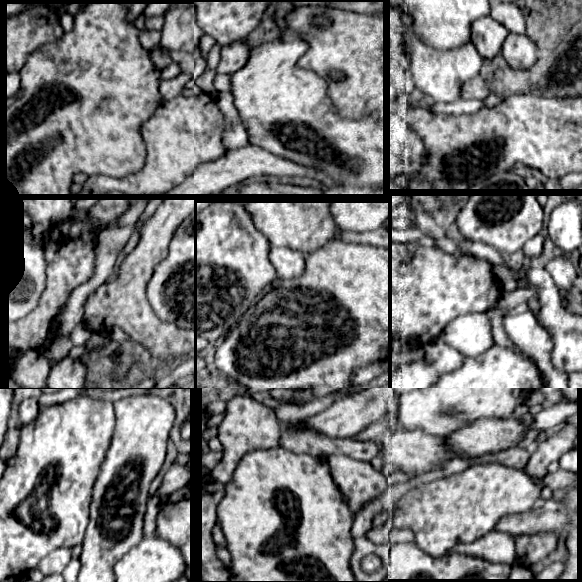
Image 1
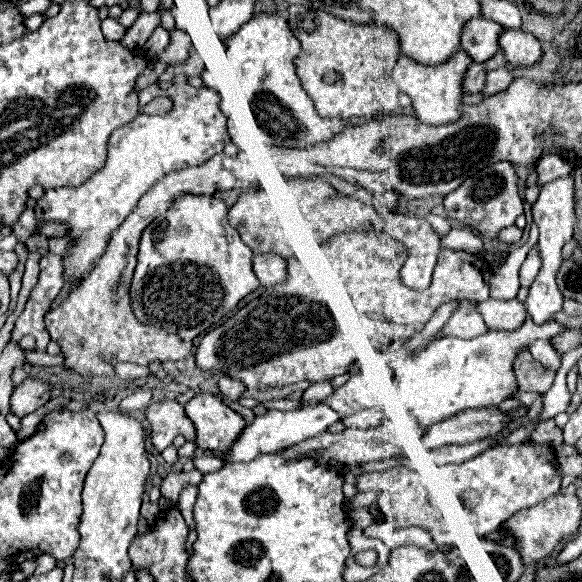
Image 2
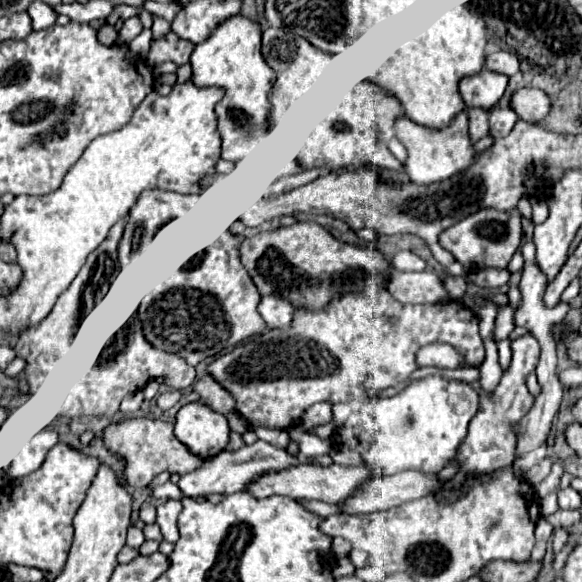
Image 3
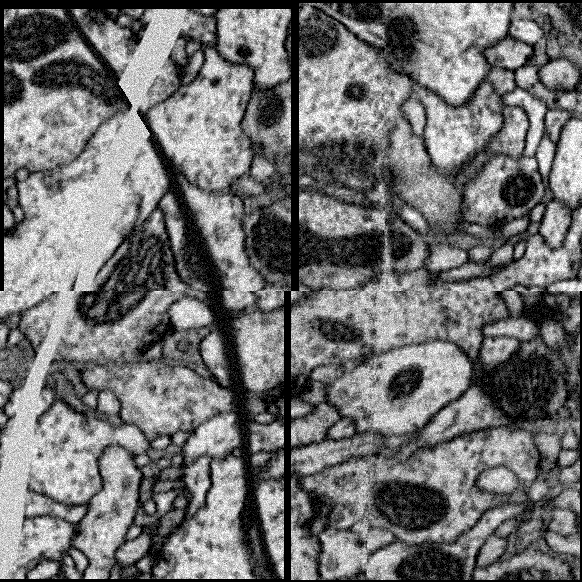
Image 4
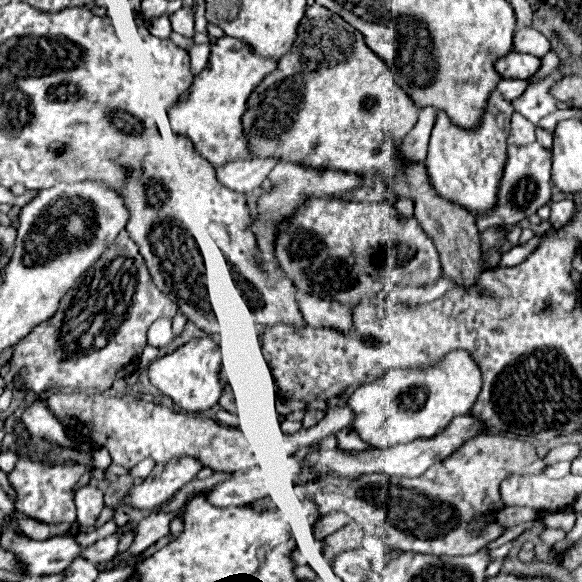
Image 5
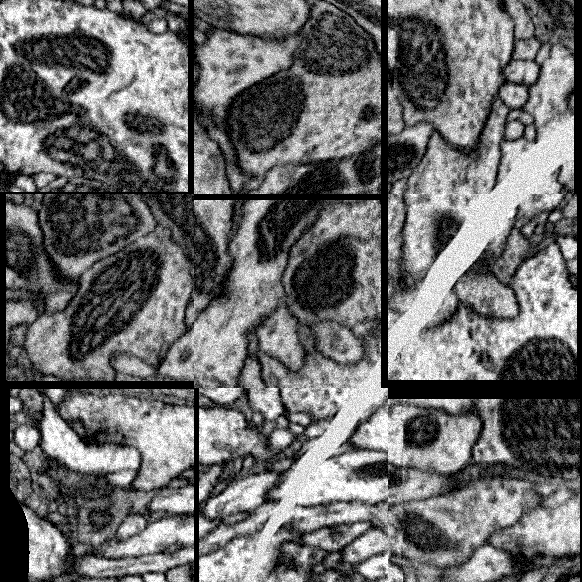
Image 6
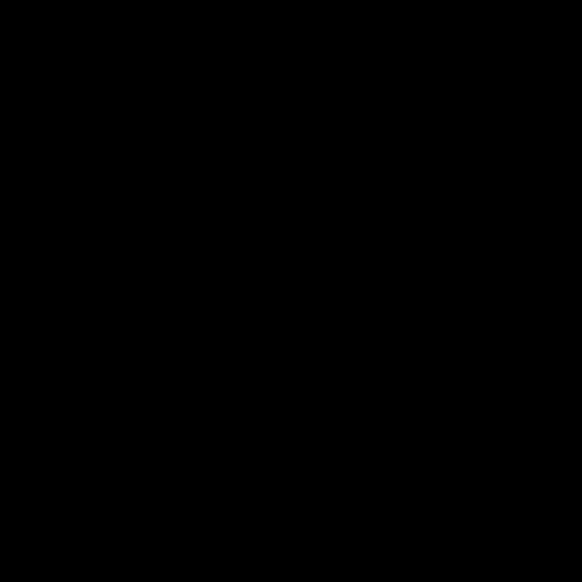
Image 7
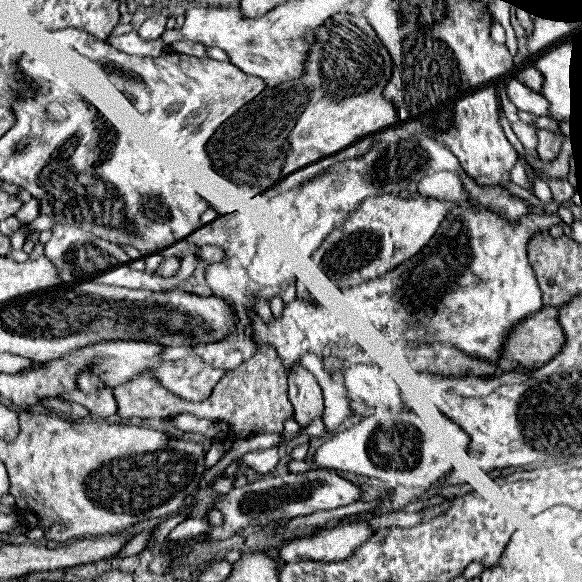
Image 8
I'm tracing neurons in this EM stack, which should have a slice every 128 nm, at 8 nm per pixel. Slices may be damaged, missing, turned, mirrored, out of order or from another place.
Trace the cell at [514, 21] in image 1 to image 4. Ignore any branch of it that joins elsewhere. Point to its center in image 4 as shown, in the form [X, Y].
[528, 32]

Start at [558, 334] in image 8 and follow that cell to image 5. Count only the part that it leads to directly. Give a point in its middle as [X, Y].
[332, 104]

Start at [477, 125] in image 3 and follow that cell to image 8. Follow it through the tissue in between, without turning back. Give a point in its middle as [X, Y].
[520, 97]

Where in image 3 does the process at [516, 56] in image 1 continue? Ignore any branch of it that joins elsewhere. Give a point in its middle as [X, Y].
[531, 104]

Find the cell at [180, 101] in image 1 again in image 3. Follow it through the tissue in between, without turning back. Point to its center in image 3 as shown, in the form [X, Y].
[171, 142]

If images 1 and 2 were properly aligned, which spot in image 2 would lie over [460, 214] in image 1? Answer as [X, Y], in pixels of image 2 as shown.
[443, 205]

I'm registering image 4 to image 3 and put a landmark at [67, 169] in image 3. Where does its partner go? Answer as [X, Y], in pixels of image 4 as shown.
[86, 139]

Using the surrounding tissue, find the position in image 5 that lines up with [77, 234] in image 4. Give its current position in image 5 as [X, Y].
[73, 249]

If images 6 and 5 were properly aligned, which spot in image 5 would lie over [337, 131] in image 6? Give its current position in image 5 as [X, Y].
[336, 130]

